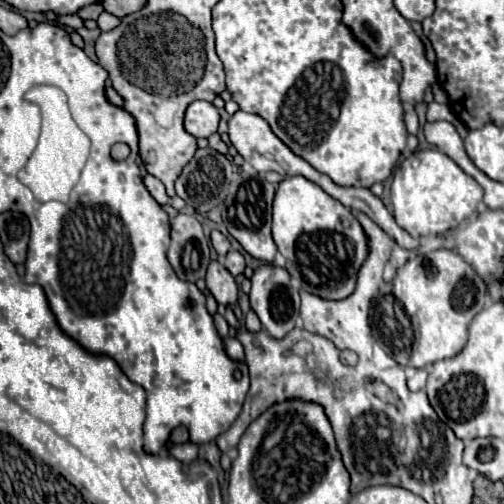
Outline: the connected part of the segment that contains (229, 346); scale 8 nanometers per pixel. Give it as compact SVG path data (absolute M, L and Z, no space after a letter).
M227 337L227 339L223 339L223 343L225 343L225 351L229 353L229 357L231 357L231 359L235 359L235 361L243 361L243 359L245 359L243 345L241 345L237 339Z

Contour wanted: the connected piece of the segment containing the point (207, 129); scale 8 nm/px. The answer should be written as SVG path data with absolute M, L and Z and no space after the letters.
M193 101L185 113L185 131L193 137L209 137L217 131L219 111L209 101Z

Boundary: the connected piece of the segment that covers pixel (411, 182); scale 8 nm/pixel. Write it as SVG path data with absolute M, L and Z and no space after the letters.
M421 149L411 153L395 169L391 183L391 203L395 221L415 239L441 235L457 227L475 213L481 201L483 189L479 187L479 183L439 149Z

